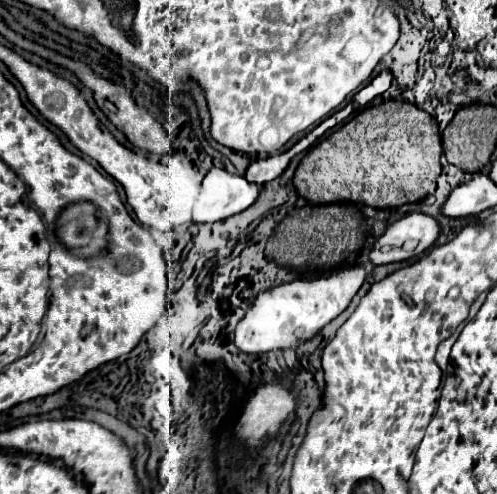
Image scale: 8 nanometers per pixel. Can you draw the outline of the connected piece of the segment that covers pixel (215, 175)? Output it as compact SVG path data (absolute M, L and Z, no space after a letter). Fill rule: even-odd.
M213 168L209 170L209 174L203 178L201 182L201 192L197 196L197 202L193 206L193 222L195 224L211 224L211 222L219 222L225 220L233 214L239 214L243 210L247 210L259 196L259 186L247 182L243 176L237 174L229 174L223 168Z

